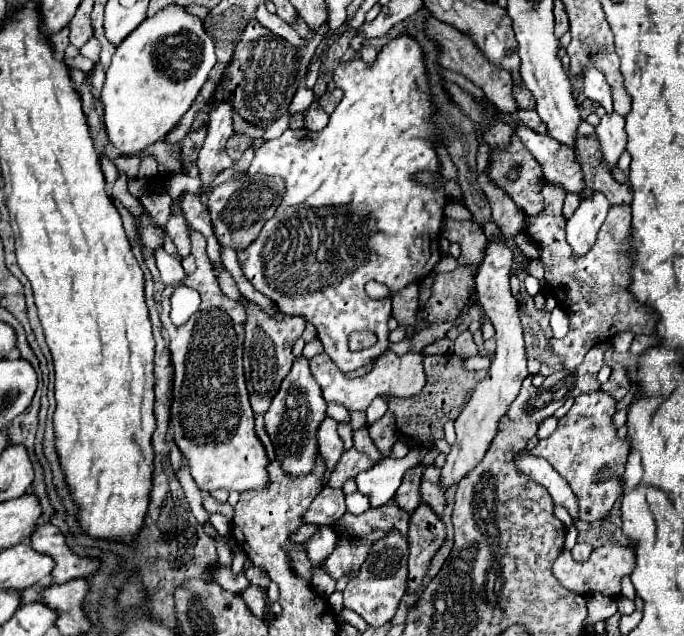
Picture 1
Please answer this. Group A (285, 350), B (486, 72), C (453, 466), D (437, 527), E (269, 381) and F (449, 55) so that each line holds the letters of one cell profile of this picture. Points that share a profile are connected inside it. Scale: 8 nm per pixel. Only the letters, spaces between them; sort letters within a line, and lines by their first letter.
A E
B F
C
D

